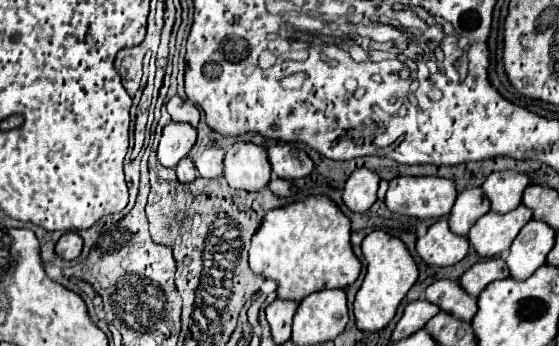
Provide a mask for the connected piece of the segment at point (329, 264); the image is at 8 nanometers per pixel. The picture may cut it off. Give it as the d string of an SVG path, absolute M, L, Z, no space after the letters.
M307 197L303 201L297 201L267 213L267 217L263 219L257 233L251 239L249 265L253 273L277 281L279 285L277 297L285 301L303 301L307 295L323 289L347 289L351 283L357 281L361 273L361 263L351 249L349 235L351 235L351 223L331 199Z

